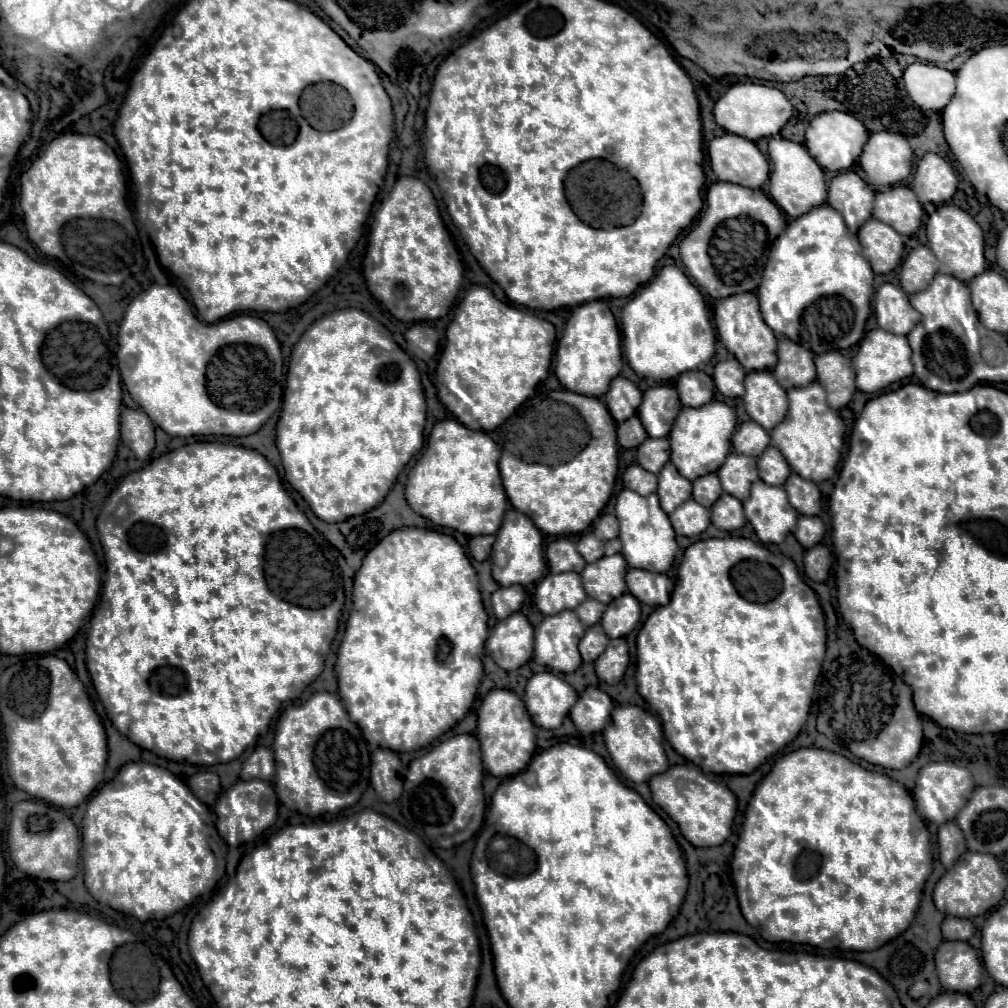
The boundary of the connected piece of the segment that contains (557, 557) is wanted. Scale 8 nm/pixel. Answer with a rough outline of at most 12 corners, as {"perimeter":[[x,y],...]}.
{"perimeter":[[568,538],[548,544],[550,572],[582,572],[586,562]]}

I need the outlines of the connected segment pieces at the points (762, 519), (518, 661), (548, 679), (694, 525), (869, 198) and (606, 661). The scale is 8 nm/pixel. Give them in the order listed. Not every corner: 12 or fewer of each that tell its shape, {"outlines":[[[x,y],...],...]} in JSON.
{"outlines":[[[752,484],[744,514],[764,544],[798,520],[782,486]],[[524,614],[500,620],[486,652],[504,670],[532,658],[534,630]],[[552,672],[528,680],[536,726],[560,728],[576,690]],[[686,500],[670,514],[680,536],[698,536],[710,524],[710,510]],[[852,170],[830,180],[828,204],[850,232],[872,216],[874,190]],[[610,640],[594,662],[598,678],[616,684],[626,672],[626,640]]]}

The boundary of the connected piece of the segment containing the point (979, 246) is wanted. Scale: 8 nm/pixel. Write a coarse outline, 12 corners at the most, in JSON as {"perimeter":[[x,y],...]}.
{"perimeter":[[938,206],[930,250],[968,282],[986,270],[982,228],[962,208]]}

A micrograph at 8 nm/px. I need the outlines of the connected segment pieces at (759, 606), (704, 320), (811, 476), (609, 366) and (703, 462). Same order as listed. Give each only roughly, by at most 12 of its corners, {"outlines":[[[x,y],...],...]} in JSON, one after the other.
{"outlines":[[[748,538],[686,548],[636,638],[670,746],[750,774],[804,726],[816,592]],[[664,266],[622,308],[628,364],[672,380],[712,358],[702,294]],[[818,382],[788,390],[772,446],[798,476],[836,474],[844,422]],[[580,304],[556,348],[570,392],[602,398],[622,370],[614,314]],[[724,402],[682,408],[668,436],[690,482],[730,454],[736,414]]]}

